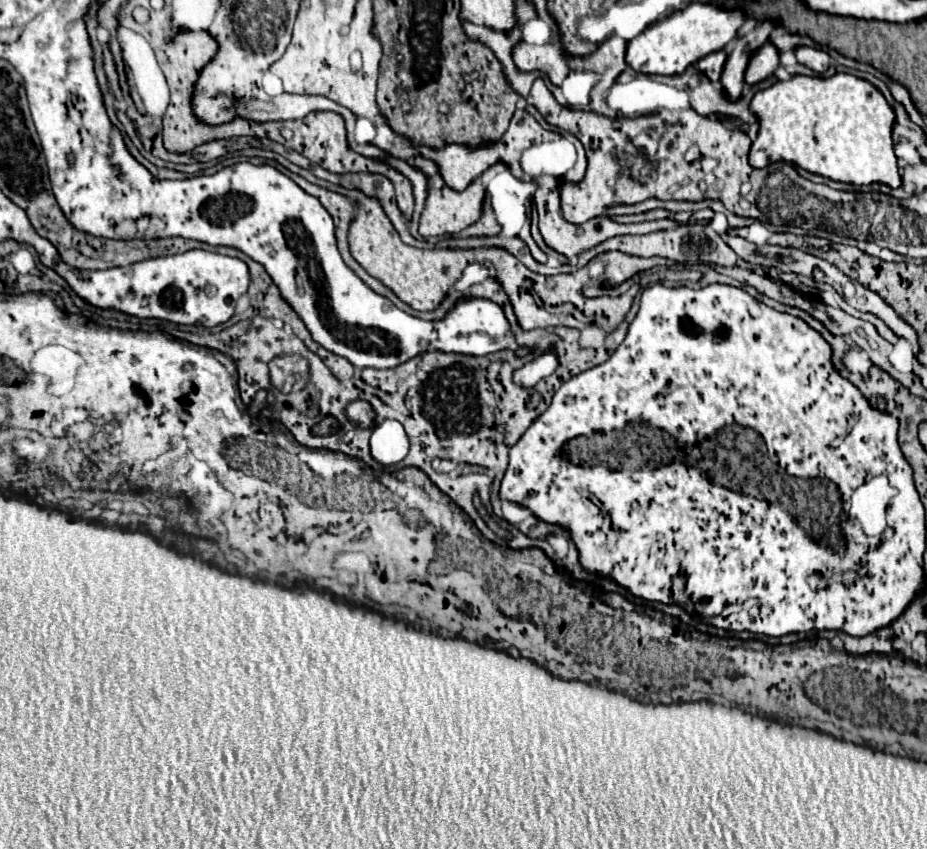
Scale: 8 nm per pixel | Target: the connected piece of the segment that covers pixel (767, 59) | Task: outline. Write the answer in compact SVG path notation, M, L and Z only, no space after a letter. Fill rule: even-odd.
M766 42L756 54L752 54L744 78L748 84L758 84L768 76L772 76L778 66L780 66L780 50L772 42Z

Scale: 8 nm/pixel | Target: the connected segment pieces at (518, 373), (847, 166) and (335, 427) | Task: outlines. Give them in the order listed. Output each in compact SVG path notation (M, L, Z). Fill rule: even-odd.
M550 346L546 352L542 352L538 358L526 362L522 368L512 372L512 380L516 386L520 388L534 388L540 380L548 378L550 374L554 374L554 370L558 368L558 354L556 354L556 346Z
M834 74L830 78L810 78L810 76L794 76L786 82L776 82L774 86L760 90L754 94L750 110L758 116L760 130L758 138L750 148L750 164L754 168L768 166L768 160L778 162L794 162L808 172L826 176L830 180L852 182L852 184L886 184L890 188L900 188L900 168L898 158L894 154L892 128L896 114L892 106L886 102L884 94L870 84L868 80L856 78L852 74Z
M326 414L326 416L322 416L322 418L320 418L320 422L316 422L316 424L314 424L312 434L314 434L314 436L318 436L318 438L324 438L324 436L338 434L338 432L340 432L340 428L342 428L342 426L340 426L338 418L336 418L336 416Z

